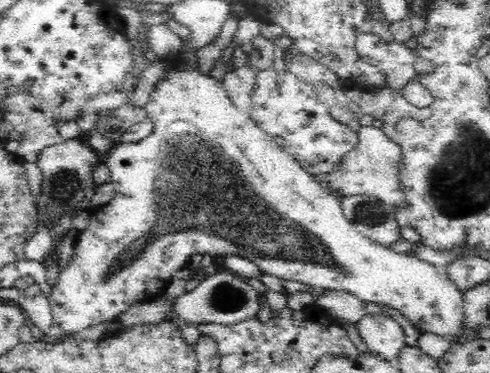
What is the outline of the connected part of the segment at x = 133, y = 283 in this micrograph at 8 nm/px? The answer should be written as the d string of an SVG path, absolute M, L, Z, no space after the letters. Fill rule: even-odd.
M165 38L163 46L151 54L152 56L160 56L165 59L167 61L167 69L166 76L149 95L149 101L144 108L146 110L146 117L158 129L162 129L165 125L178 125L178 121L182 121L182 125L178 125L178 129L186 129L186 133L190 133L190 125L186 125L186 121L188 121L188 123L196 125L200 133L208 133L208 137L210 135L214 135L214 137L210 137L210 143L204 141L202 135L188 135L182 141L176 139L170 147L162 147L162 155L158 157L158 163L144 163L146 159L134 159L134 145L124 142L108 145L108 153L104 156L104 163L110 170L110 182L114 184L116 195L114 195L114 199L108 205L104 205L102 209L96 212L98 215L94 215L94 217L89 215L90 222L86 229L80 232L80 239L77 239L76 253L74 253L72 265L68 264L59 271L58 283L52 287L52 293L48 297L53 313L53 325L61 327L66 336L75 335L78 331L82 331L82 329L100 325L104 321L112 321L112 319L116 319L116 317L120 317L126 313L127 309L130 309L134 304L148 302L162 296L167 291L168 285L173 281L174 277L187 271L187 266L192 259L192 255L209 254L218 261L226 256L234 255L242 257L243 259L254 262L267 275L290 281L298 281L311 286L317 291L326 289L346 291L351 295L356 295L356 297L366 303L377 303L383 309L398 309L398 311L405 315L406 319L409 319L413 323L414 327L420 333L428 332L448 339L455 337L459 339L459 335L466 331L463 331L463 319L465 316L463 293L458 290L458 286L447 276L438 274L436 266L422 261L419 254L396 253L386 246L373 243L369 238L363 237L360 233L356 232L352 223L348 222L348 219L344 215L340 197L329 189L322 187L319 178L308 173L288 152L278 147L274 143L272 136L264 133L264 130L258 127L258 124L251 118L251 114L244 113L244 111L233 104L233 101L227 94L222 78L212 76L209 73L207 66L209 58L205 55L190 55L183 51L178 46L179 44L174 40Z

